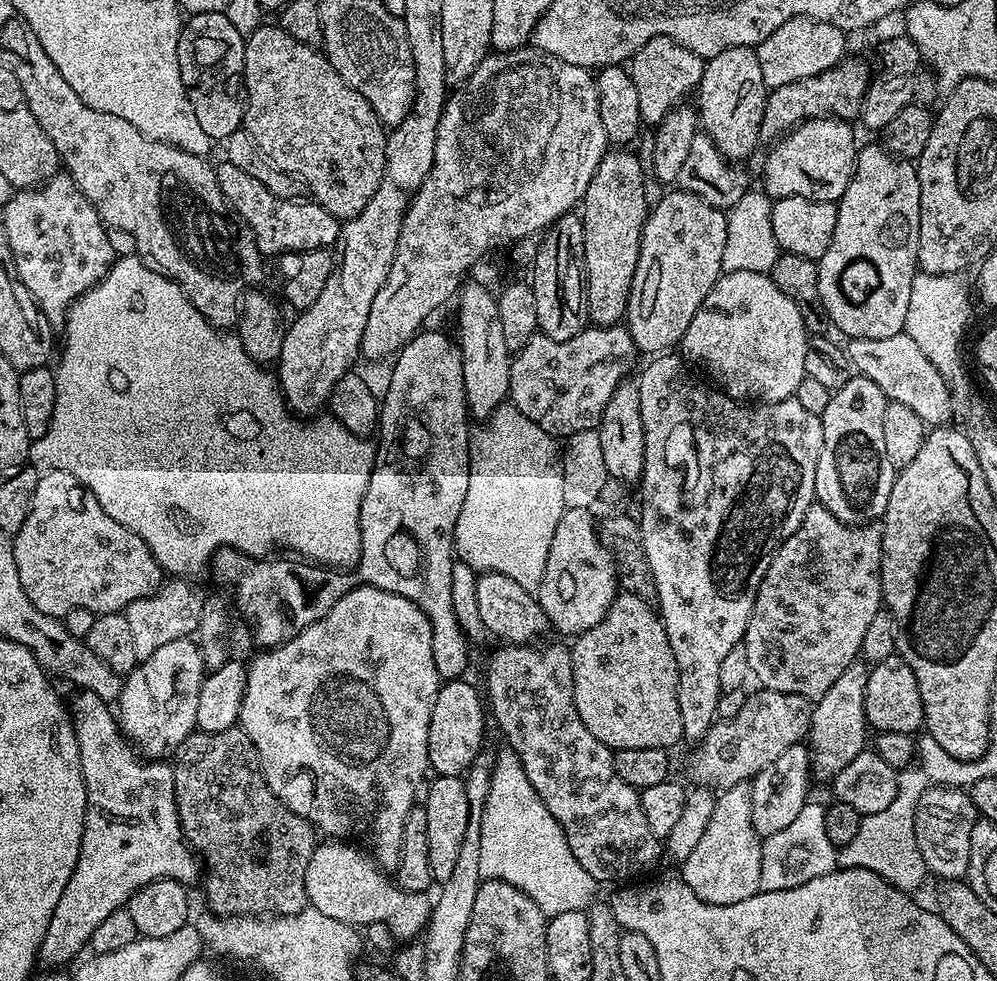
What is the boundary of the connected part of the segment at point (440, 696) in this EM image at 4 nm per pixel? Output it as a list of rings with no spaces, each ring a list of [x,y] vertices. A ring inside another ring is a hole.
[[[461,678],[441,683],[434,698],[428,731],[428,767],[436,776],[463,777],[474,758],[485,747],[486,704],[482,699],[481,689],[476,689],[466,681],[467,679]]]

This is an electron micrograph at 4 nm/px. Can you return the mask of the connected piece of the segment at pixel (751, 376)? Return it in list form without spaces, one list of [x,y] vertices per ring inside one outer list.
[[[738,270],[724,272],[718,282],[714,282],[710,294],[706,294],[706,302],[702,302],[698,314],[694,314],[678,348],[689,361],[697,360],[698,363],[705,364],[716,375],[715,383],[733,400],[773,404],[795,397],[798,382],[805,378],[809,339],[810,333],[804,328],[798,306],[794,306],[794,302],[790,302],[790,298],[786,298],[786,294],[778,290],[778,286],[774,286],[771,275]]]

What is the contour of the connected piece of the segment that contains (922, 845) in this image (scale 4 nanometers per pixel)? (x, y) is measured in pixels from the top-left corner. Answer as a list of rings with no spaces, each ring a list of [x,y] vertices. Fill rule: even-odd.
[[[937,786],[927,788],[916,803],[916,817],[914,818],[914,834],[916,845],[922,854],[927,871],[937,876],[937,881],[964,880],[970,866],[970,830],[974,830],[978,813],[971,795],[964,788],[950,788]]]

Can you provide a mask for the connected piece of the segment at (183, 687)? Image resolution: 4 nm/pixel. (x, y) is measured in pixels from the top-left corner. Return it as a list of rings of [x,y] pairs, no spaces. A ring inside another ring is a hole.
[[[189,638],[170,642],[141,660],[133,672],[123,677],[118,701],[118,723],[125,740],[141,757],[164,762],[175,757],[182,742],[197,731],[198,694],[206,669],[200,645]]]

